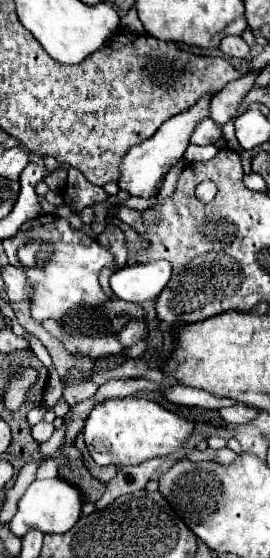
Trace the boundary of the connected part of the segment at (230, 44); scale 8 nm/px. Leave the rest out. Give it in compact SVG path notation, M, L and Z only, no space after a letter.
M233 35L225 37L225 39L221 41L219 49L221 49L225 55L229 55L229 57L241 57L241 59L247 57L247 53L249 53L249 45L247 45L241 37L233 37Z

